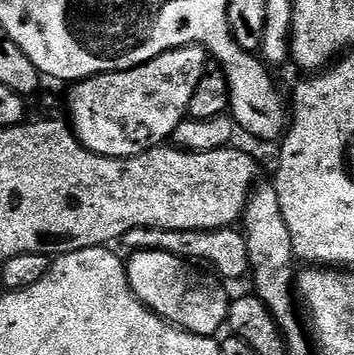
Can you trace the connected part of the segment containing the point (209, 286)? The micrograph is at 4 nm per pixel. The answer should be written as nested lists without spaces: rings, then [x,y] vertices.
[[[133,251],[130,256],[125,265],[125,282],[148,311],[155,312],[160,319],[167,320],[174,327],[181,327],[196,335],[216,336],[216,331],[228,324],[231,295],[225,292],[226,284],[216,274],[204,275],[193,268],[196,266],[192,262],[162,251]]]

